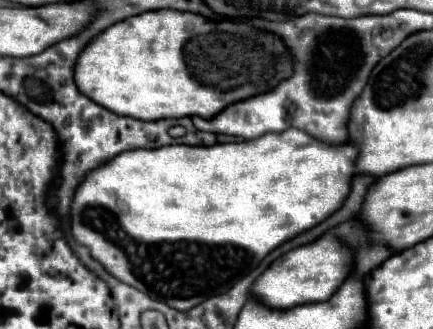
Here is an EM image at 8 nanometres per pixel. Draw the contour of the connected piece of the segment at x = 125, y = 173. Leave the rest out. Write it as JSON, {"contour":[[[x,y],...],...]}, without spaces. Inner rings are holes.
{"contour":[[[295,128],[239,144],[173,144],[157,150],[121,152],[105,168],[89,172],[77,188],[69,214],[73,236],[121,282],[175,310],[189,310],[209,296],[221,294],[223,286],[229,290],[239,280],[239,266],[245,276],[271,250],[339,210],[357,174],[355,158],[355,144],[327,144]]]}

